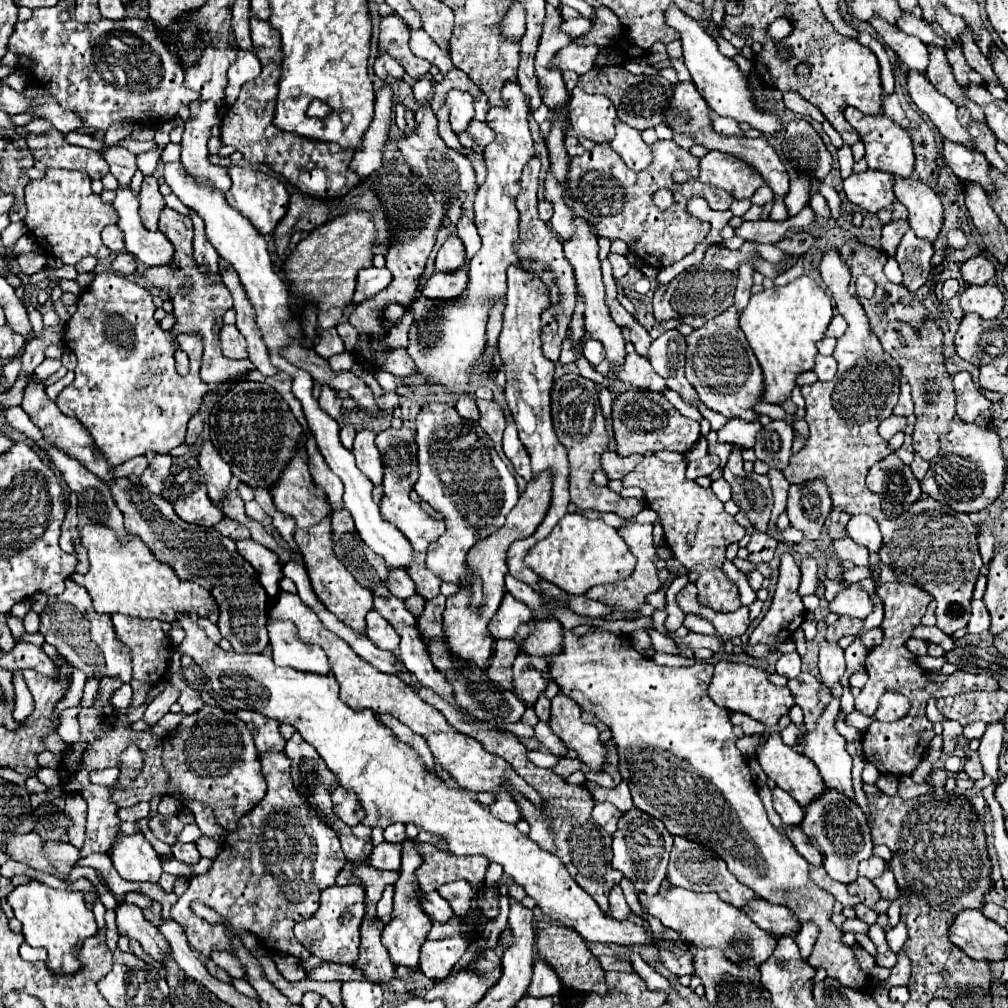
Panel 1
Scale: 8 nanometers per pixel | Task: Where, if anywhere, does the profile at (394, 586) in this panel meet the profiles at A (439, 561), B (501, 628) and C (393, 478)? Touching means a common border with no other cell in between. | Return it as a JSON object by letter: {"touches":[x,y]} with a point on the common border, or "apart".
{"A":"apart","B":"apart","C":{"touches":[412,580]}}

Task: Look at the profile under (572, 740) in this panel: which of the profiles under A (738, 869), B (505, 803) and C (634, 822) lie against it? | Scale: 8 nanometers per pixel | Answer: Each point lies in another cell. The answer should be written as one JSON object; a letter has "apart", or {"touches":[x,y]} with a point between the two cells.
{"A":{"touches":[574,700]},"B":"apart","C":"apart"}

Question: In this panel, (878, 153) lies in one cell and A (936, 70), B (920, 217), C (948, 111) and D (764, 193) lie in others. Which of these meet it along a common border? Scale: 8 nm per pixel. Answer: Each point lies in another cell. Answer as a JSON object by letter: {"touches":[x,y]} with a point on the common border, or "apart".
{"A":"apart","B":{"touches":[905,177]},"C":"apart","D":"apart"}

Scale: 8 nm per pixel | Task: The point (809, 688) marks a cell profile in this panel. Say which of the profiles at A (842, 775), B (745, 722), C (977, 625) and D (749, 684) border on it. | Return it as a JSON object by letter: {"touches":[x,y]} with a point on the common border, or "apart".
{"A":{"touches":[820,714]},"B":"apart","C":"apart","D":{"touches":[791,694]}}

